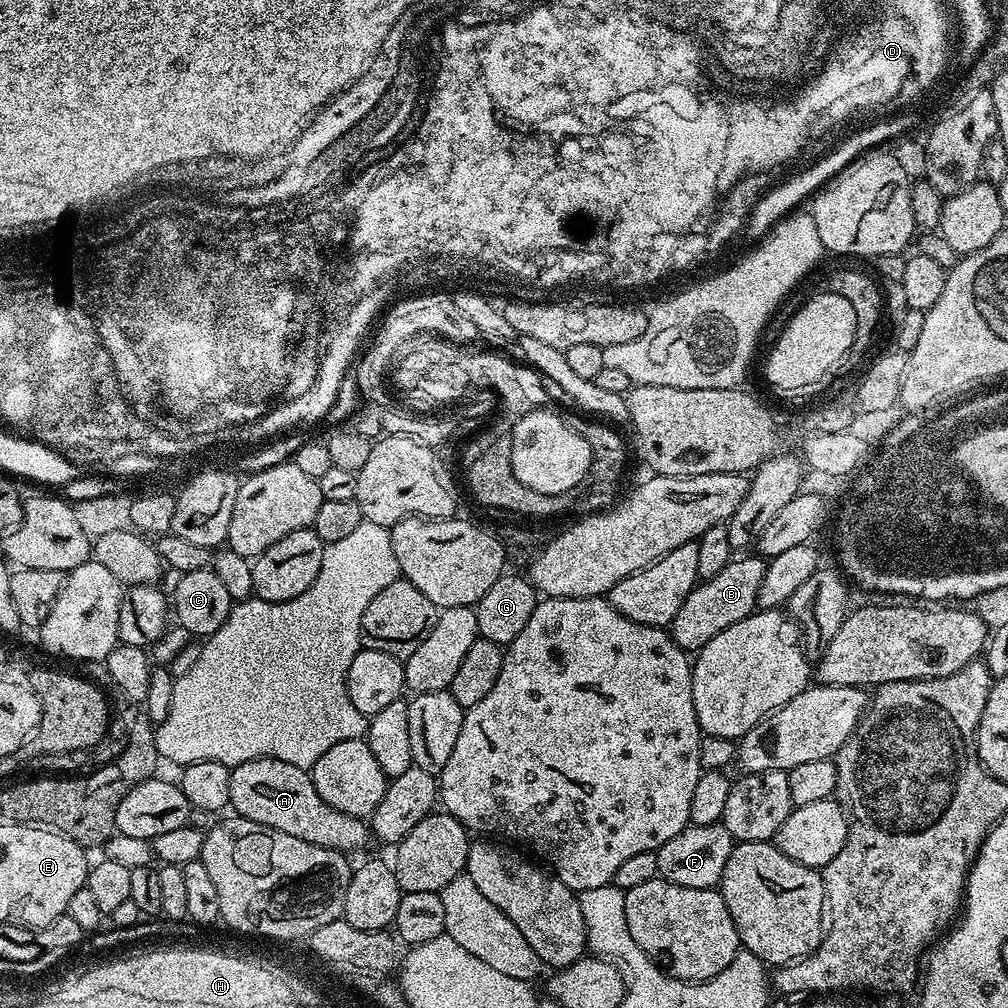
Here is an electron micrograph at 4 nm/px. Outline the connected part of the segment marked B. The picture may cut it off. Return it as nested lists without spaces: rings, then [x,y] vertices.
[[[744,554],[741,560],[732,558],[724,569],[719,570],[709,580],[697,583],[690,594],[682,602],[678,614],[674,614],[670,625],[672,641],[685,650],[698,650],[714,634],[726,630],[726,626],[734,626],[742,618],[751,616],[757,611],[756,599],[762,586],[762,578],[766,567],[765,561],[756,554]]]

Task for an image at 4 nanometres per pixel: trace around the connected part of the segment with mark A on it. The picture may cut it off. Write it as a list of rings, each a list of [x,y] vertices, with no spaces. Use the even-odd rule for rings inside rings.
[[[260,756],[257,760],[235,765],[230,771],[228,803],[235,815],[274,830],[282,830],[282,834],[294,834],[294,838],[302,838],[302,842],[310,842],[314,846],[353,854],[370,841],[369,825],[361,817],[347,816],[322,802],[318,790],[314,790],[308,768],[299,768],[278,758]]]

